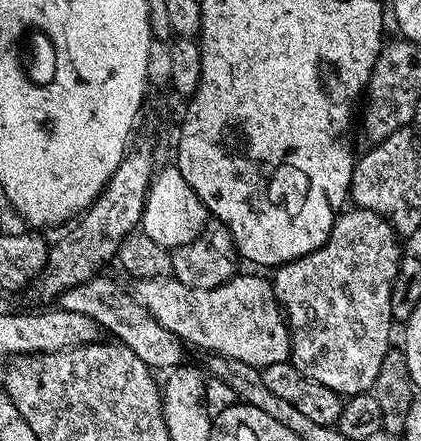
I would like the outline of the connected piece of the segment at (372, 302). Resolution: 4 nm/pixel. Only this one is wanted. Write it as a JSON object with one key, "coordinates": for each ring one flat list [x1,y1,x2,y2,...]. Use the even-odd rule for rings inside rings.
{"coordinates":[[352,206,337,215,334,226,330,230,330,238,321,248,306,254,302,258,292,260,289,264,279,265,275,269,274,275,276,275,276,278,274,277,271,283,276,293,276,300,283,309,283,314,291,331,290,362,306,378,310,378,314,382,322,382,322,386,330,386,330,390,339,392,341,397,349,398,354,395,371,393,376,386,378,370,382,370,382,362,386,358,388,351,390,351,388,339,391,338,392,327,394,327,394,321,390,314,390,286,394,286,394,274,398,274,398,266,402,255,400,244,402,244,401,237,397,236,394,229,392,229,392,224,389,220,383,220,381,216,365,208]]}

